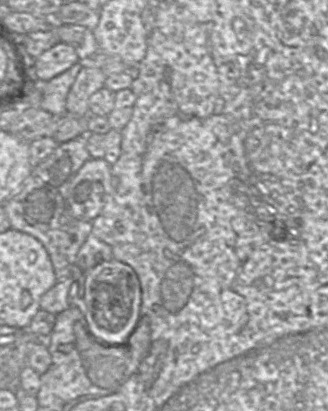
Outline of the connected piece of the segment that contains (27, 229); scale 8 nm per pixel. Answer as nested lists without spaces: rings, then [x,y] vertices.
[[[87,135],[60,143],[56,150],[36,165],[20,191],[1,204],[11,228],[27,233],[40,241],[47,250],[57,282],[70,277],[79,249],[92,230],[92,221],[73,217],[67,207],[72,180],[90,159]]]

